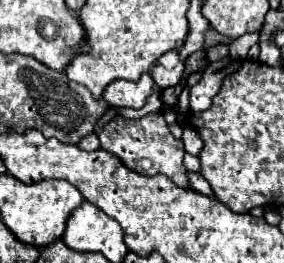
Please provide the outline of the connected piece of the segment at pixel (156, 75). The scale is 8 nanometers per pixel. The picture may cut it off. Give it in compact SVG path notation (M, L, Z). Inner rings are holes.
M180 62L178 66L174 66L172 70L166 70L164 66L160 66L160 64L156 64L154 68L152 68L152 78L154 78L154 82L156 82L156 86L160 86L160 88L170 88L170 86L176 86L176 84L180 84L180 80L182 80L182 74L184 74L184 64Z

